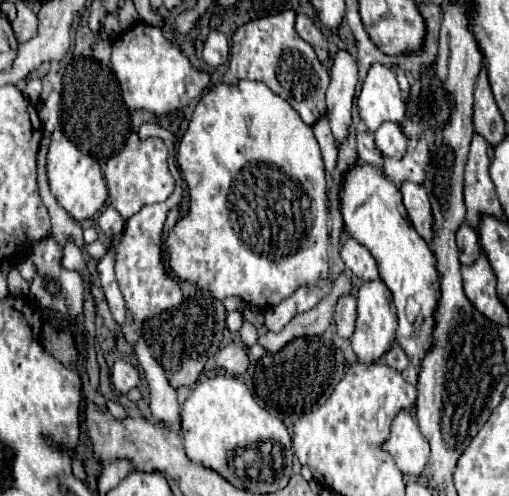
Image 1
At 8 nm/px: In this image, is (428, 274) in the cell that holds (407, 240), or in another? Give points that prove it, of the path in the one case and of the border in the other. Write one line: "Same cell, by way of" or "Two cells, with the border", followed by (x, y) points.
Same cell, by way of (426, 272)

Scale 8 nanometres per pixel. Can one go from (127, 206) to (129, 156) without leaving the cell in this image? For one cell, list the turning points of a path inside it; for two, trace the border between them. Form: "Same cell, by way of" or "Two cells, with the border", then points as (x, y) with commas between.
Same cell, by way of (121, 169)

